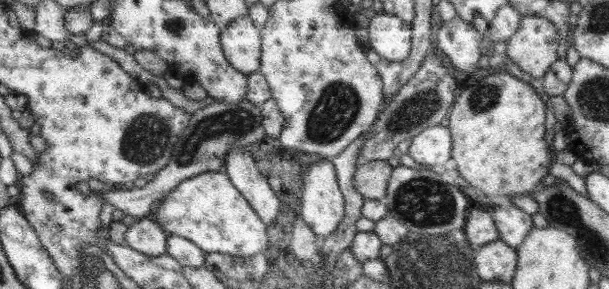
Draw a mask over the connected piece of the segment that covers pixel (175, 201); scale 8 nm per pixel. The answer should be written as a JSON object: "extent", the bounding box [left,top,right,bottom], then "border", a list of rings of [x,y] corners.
{"extent":[152,170,267,256],"border":[[[224,170],[199,173],[181,181],[152,215],[168,234],[184,237],[205,252],[251,256],[267,248],[267,226]]]}

